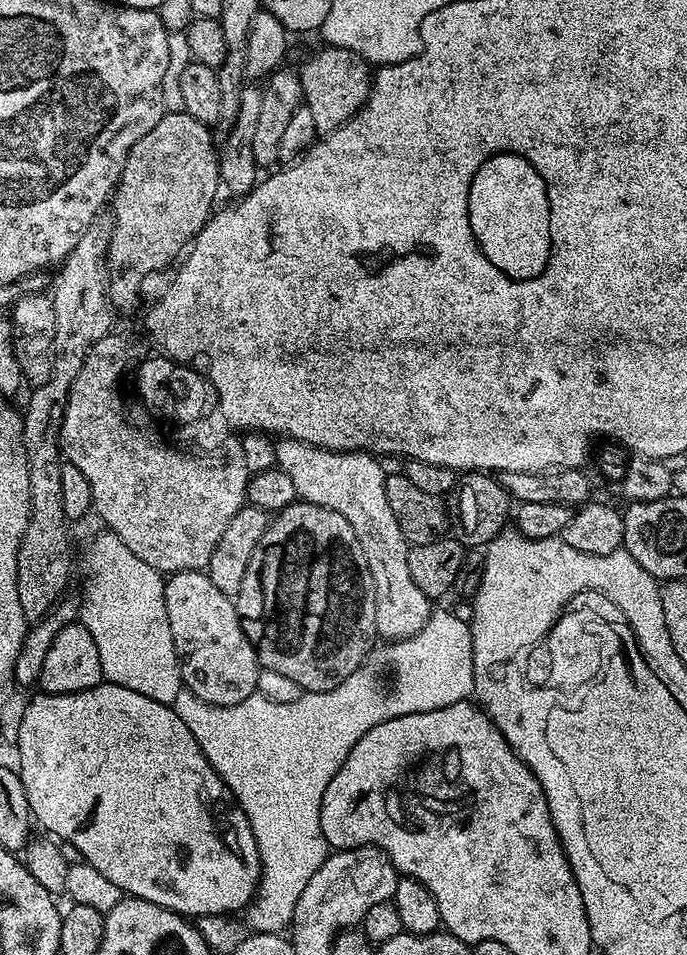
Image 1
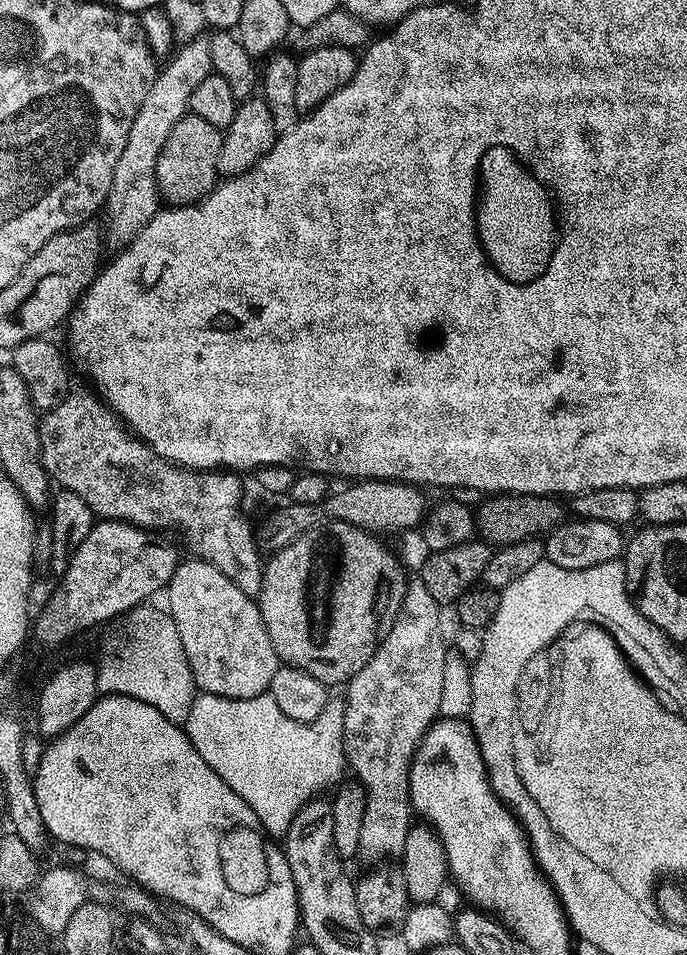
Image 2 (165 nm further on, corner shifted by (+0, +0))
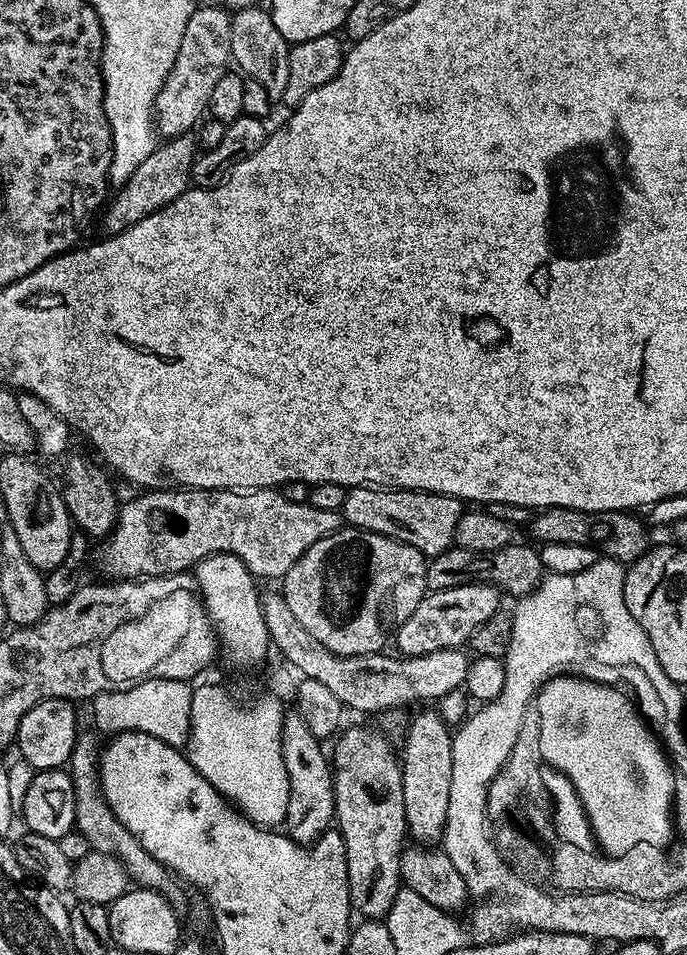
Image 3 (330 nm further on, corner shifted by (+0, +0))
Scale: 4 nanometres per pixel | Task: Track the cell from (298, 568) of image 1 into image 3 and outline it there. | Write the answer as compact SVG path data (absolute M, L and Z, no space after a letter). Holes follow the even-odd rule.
M344 526L341 527L340 531L314 542L314 546L310 546L310 550L306 550L306 554L302 554L302 558L298 558L298 562L294 562L294 566L290 566L290 570L282 577L283 584L282 595L286 598L294 618L298 618L298 622L302 622L302 630L307 630L311 637L316 638L322 646L326 646L326 650L330 650L334 654L339 656L365 656L371 652L381 651L385 647L383 644L387 640L389 643L393 639L396 629L402 626L402 622L406 622L406 618L410 618L410 614L414 614L418 602L424 600L429 591L428 560L414 546L410 546L406 542L383 536L377 532L363 532L360 528Z

